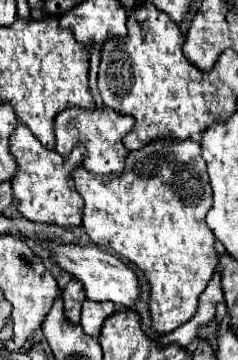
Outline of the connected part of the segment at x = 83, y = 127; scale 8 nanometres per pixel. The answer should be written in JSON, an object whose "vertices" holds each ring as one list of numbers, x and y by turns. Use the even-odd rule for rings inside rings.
{"vertices":[[107,106,103,108,67,108,55,116,55,140,57,146,55,150,59,154,69,154,77,142,81,142,87,152,83,158,83,166,95,174,111,174,111,172,123,172,125,166,125,154,127,148,123,146,123,136,133,128,135,120,129,118,127,114,119,114]]}

